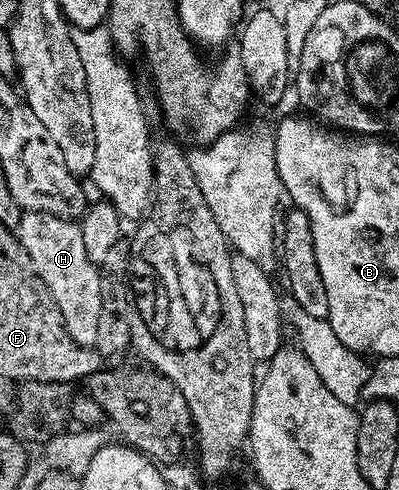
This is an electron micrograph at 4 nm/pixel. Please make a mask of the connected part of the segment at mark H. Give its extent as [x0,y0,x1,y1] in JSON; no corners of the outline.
[18,211,102,348]

